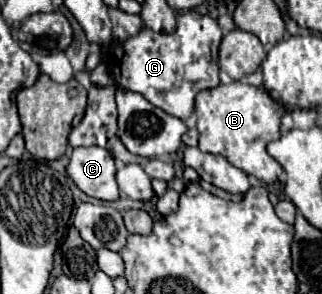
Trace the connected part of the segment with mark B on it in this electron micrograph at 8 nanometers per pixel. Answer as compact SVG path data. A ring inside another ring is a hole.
M243 82L219 84L211 90L201 90L195 98L199 150L225 156L245 174L255 176L265 184L273 184L283 172L281 164L265 150L267 142L279 138L281 106L263 90Z

